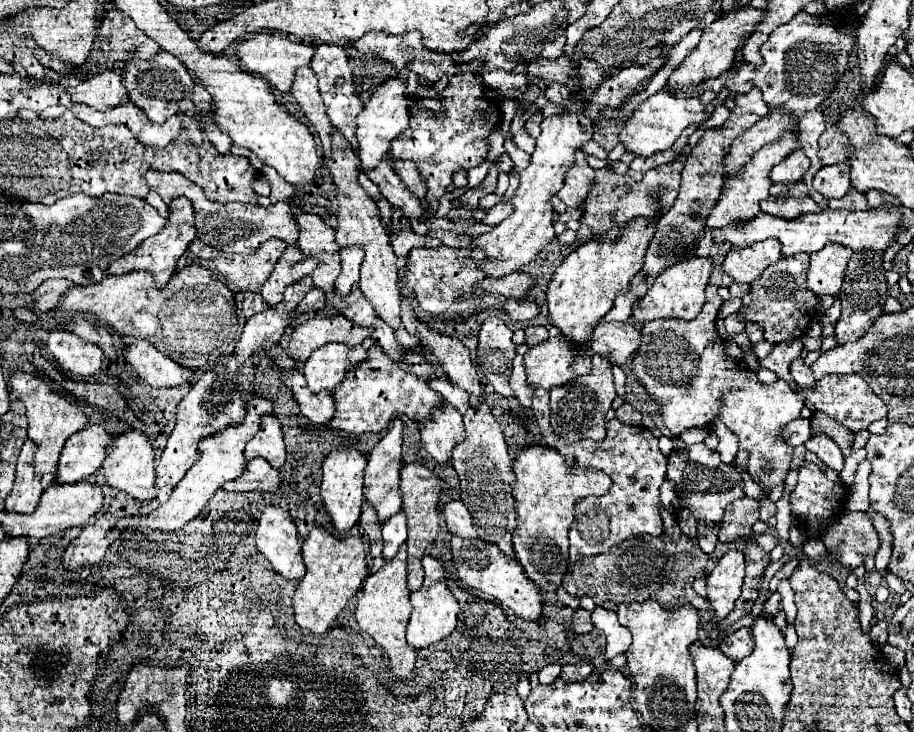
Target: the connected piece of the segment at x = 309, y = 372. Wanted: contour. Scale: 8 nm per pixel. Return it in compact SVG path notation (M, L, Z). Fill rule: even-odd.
M328 343L316 349L304 363L304 377L308 387L318 393L320 389L334 389L350 365L366 359L364 345L348 347L344 343Z

